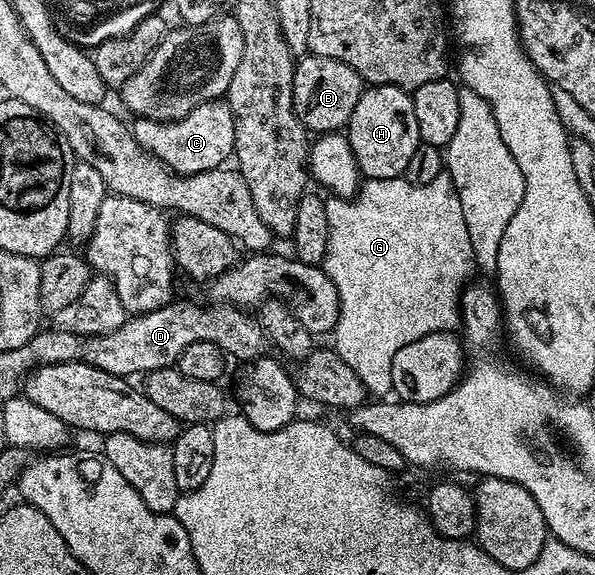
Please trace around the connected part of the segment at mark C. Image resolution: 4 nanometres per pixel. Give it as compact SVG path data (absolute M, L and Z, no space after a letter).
M222 98L206 100L179 120L135 119L132 131L145 152L163 160L171 172L180 172L184 176L221 168L234 155L234 115Z

